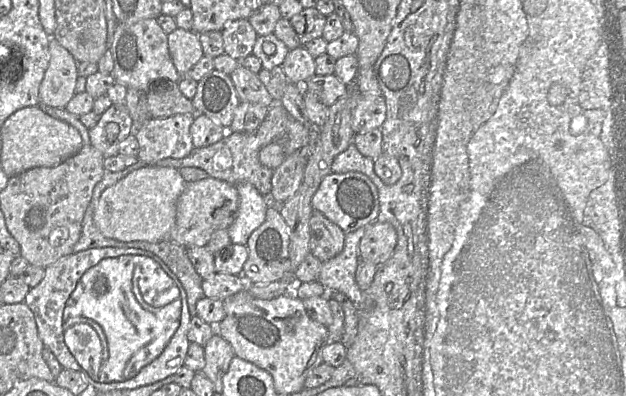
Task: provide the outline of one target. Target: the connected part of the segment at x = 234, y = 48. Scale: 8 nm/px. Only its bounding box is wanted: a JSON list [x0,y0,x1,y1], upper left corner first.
[221,19,258,61]

